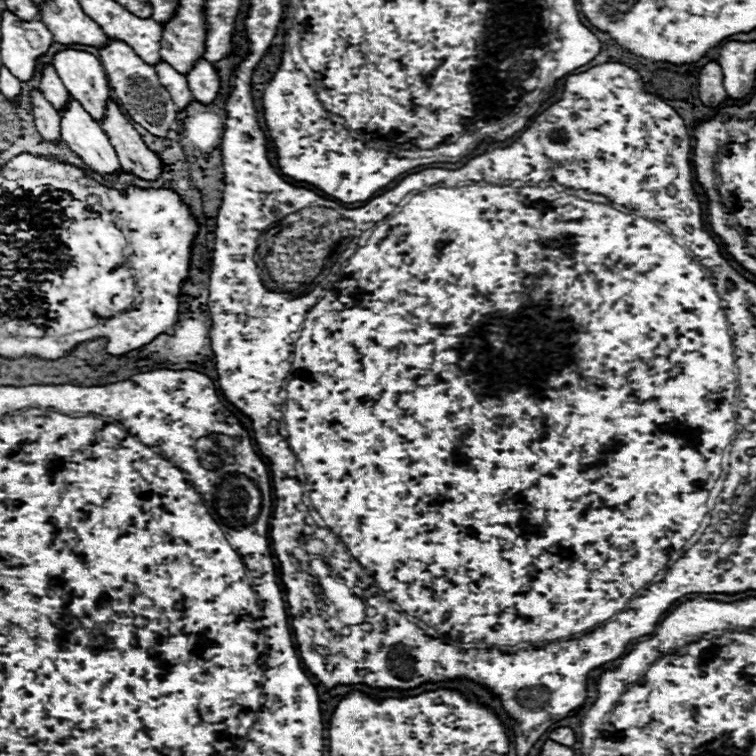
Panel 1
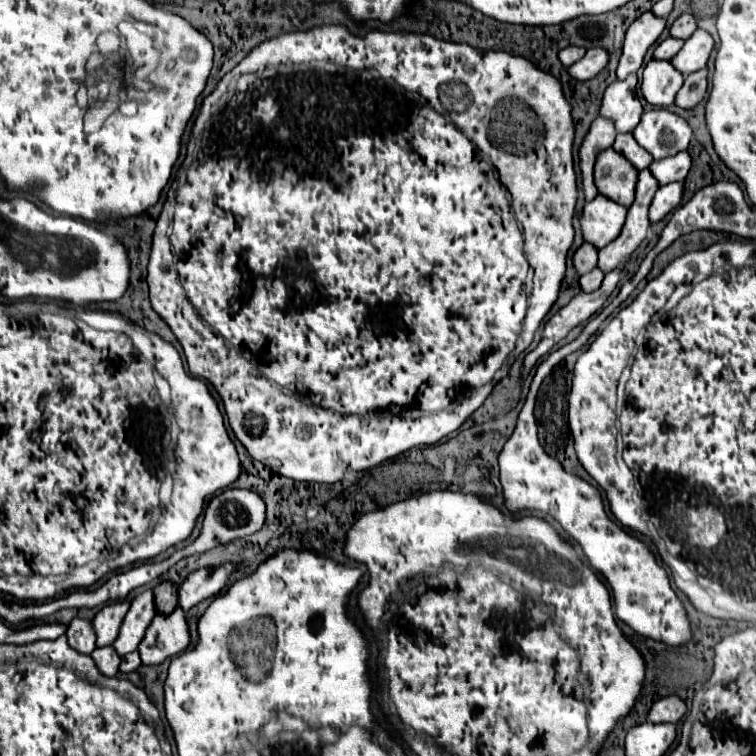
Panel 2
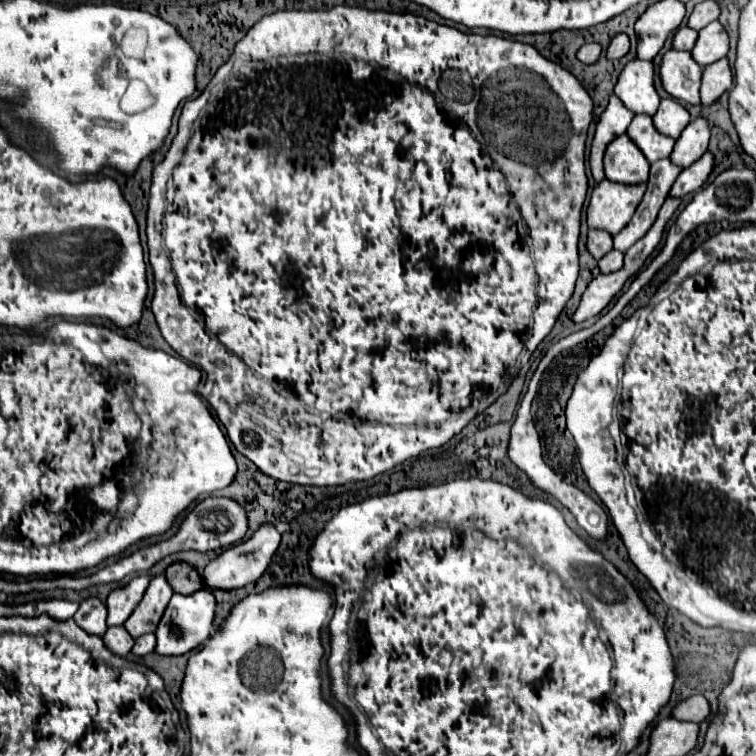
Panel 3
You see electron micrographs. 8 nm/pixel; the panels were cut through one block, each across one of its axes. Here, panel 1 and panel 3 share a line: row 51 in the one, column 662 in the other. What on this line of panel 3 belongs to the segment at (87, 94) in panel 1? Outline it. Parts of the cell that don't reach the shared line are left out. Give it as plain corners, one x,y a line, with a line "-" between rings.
668,50
660,64
662,86
680,102
700,104
698,88
702,84
702,66
690,56
690,52

